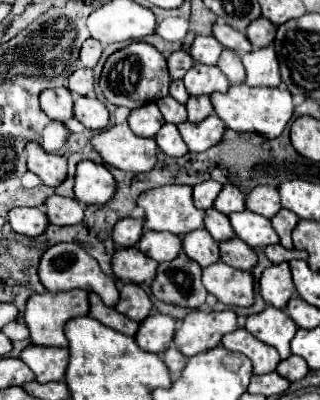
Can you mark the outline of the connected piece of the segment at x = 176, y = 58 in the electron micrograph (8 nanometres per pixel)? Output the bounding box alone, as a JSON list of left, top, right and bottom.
[166,51,194,79]

